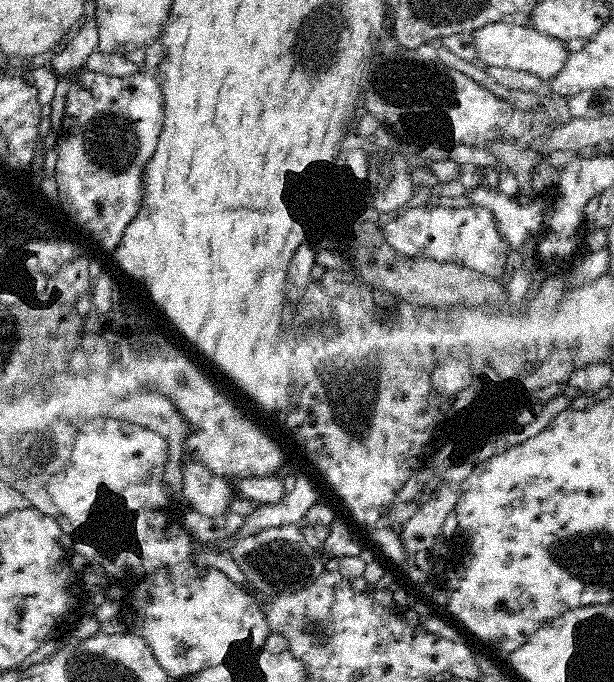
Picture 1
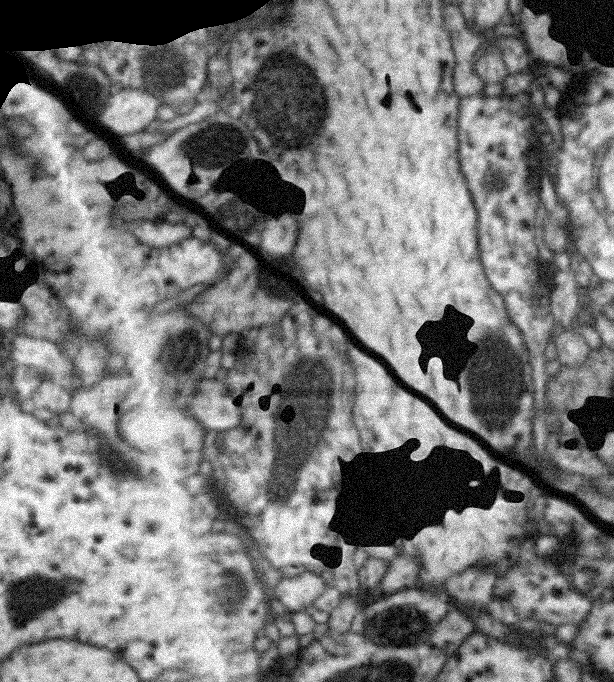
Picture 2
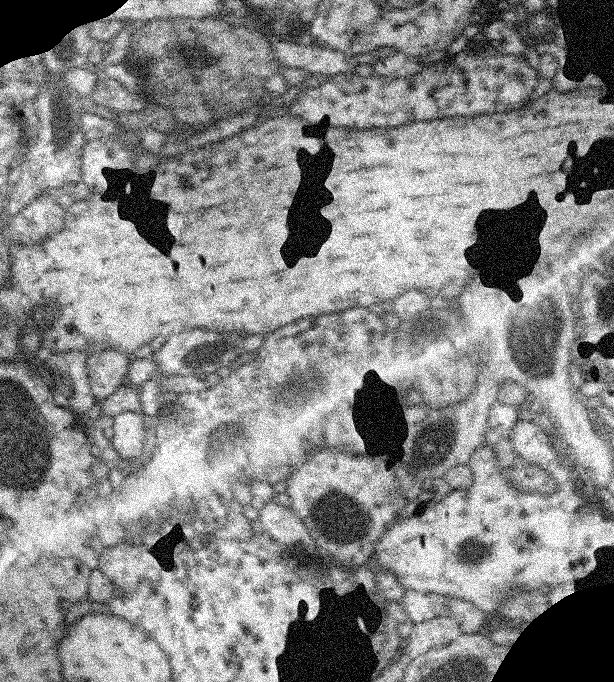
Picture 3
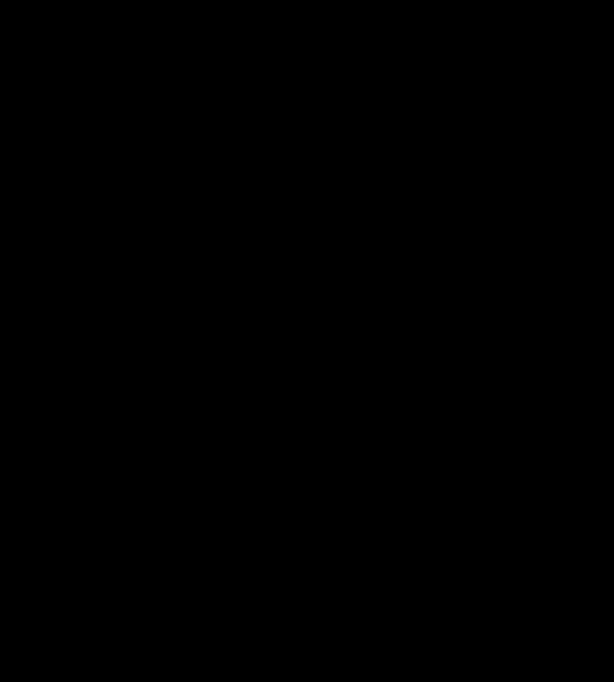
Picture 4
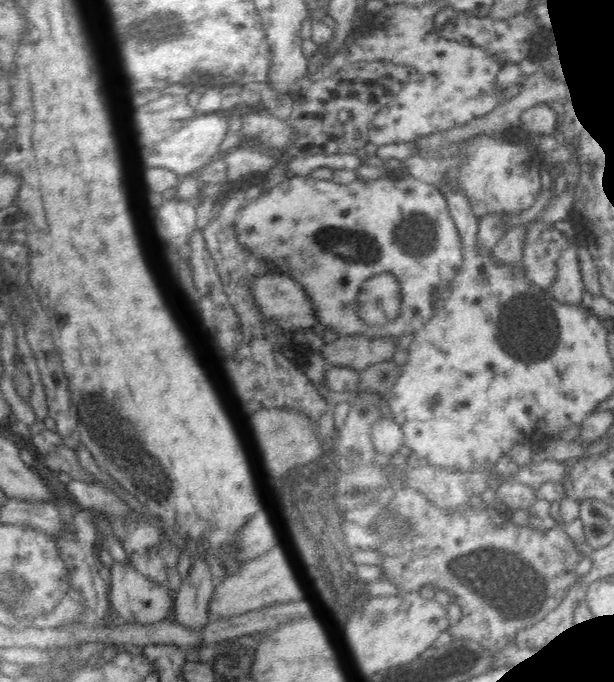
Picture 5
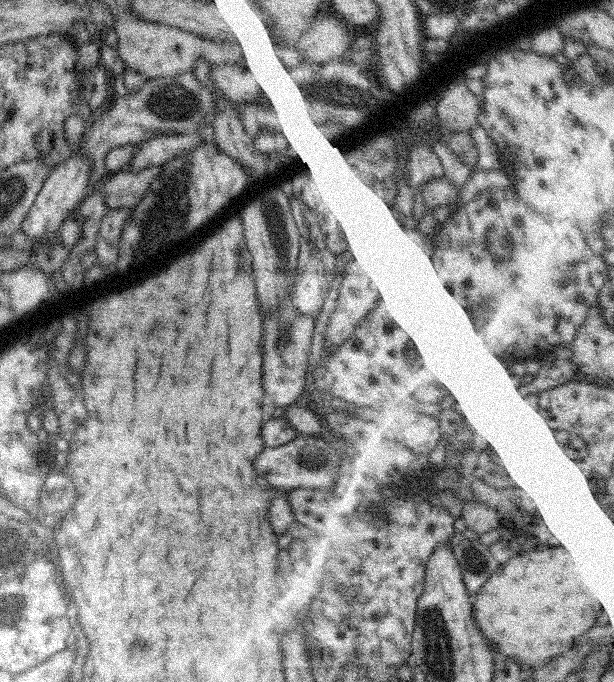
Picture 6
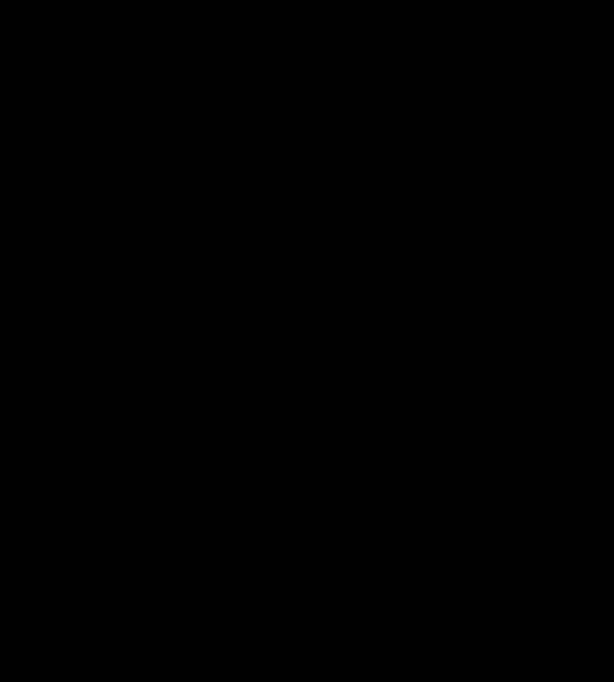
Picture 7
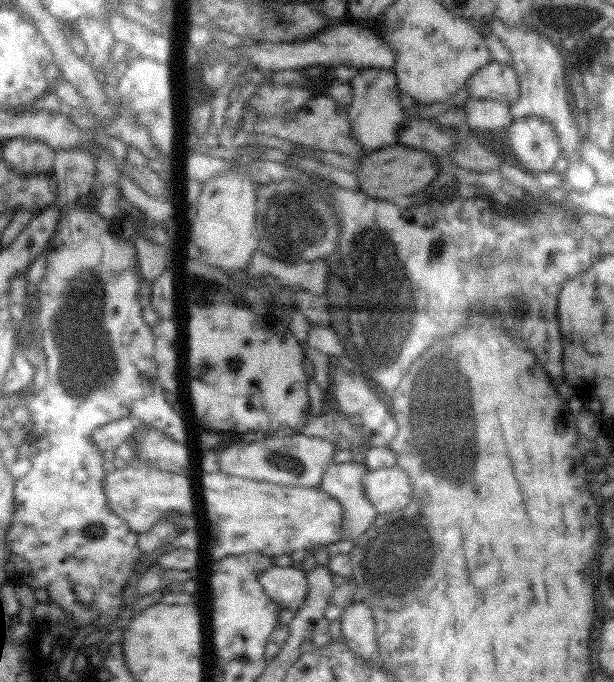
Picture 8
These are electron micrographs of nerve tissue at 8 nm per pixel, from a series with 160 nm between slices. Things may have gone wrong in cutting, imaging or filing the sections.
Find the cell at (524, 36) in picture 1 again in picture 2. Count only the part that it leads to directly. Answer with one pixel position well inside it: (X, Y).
(126, 113)

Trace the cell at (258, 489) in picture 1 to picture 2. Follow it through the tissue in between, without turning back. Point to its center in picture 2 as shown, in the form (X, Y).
(401, 574)

